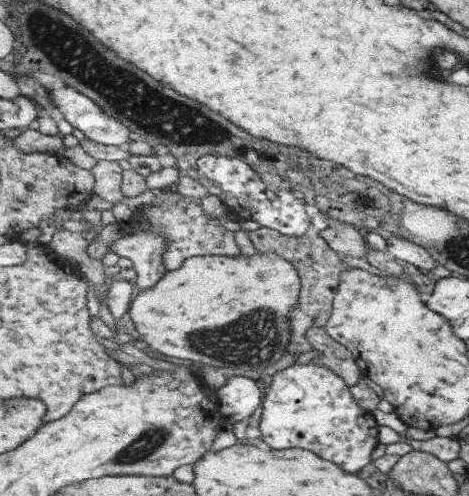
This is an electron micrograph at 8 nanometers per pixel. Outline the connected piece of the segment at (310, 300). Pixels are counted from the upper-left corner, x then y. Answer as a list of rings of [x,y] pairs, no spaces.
[[[261,226],[257,230],[248,232],[250,240],[258,252],[276,250],[278,255],[286,257],[286,261],[293,262],[297,267],[298,273],[302,277],[301,303],[294,308],[293,315],[290,316],[292,325],[292,341],[286,346],[288,353],[306,353],[314,351],[314,347],[308,343],[306,333],[312,327],[322,326],[327,323],[333,315],[333,303],[341,287],[342,273],[345,271],[346,263],[342,260],[341,254],[330,247],[328,241],[313,231],[308,231],[300,237],[292,237],[280,233],[275,229]]]

